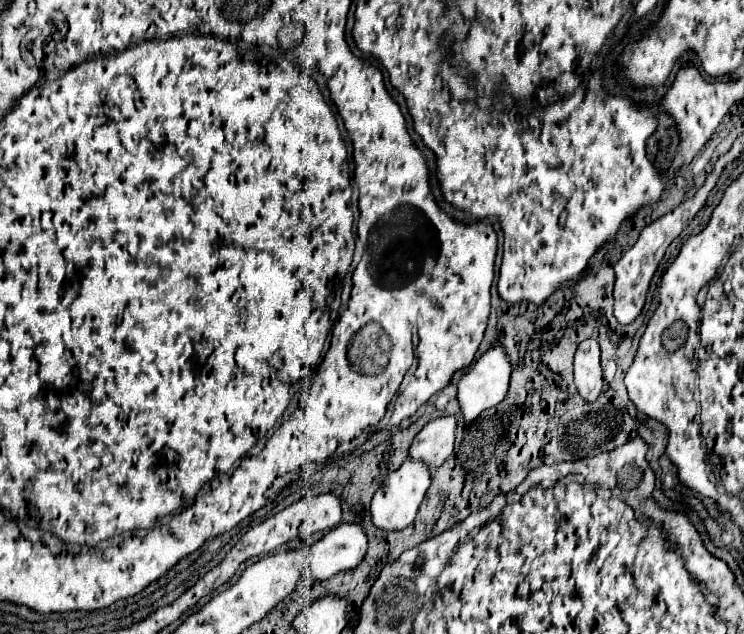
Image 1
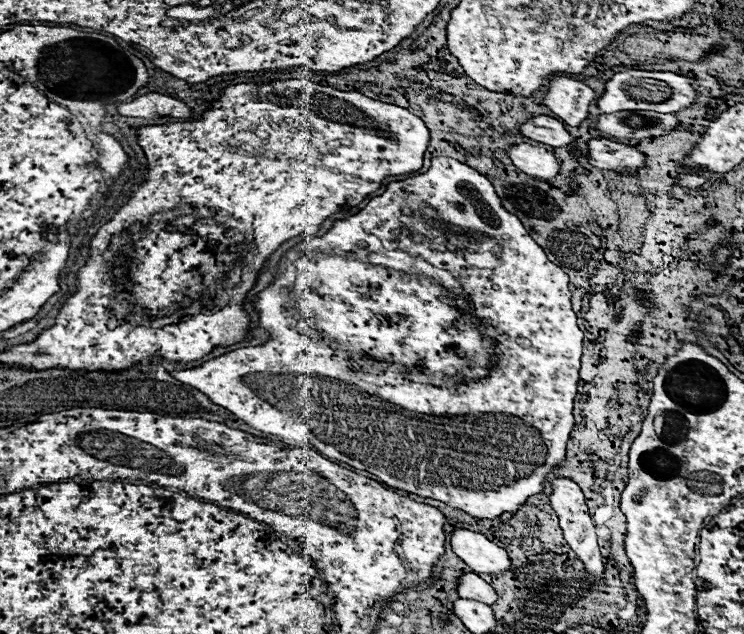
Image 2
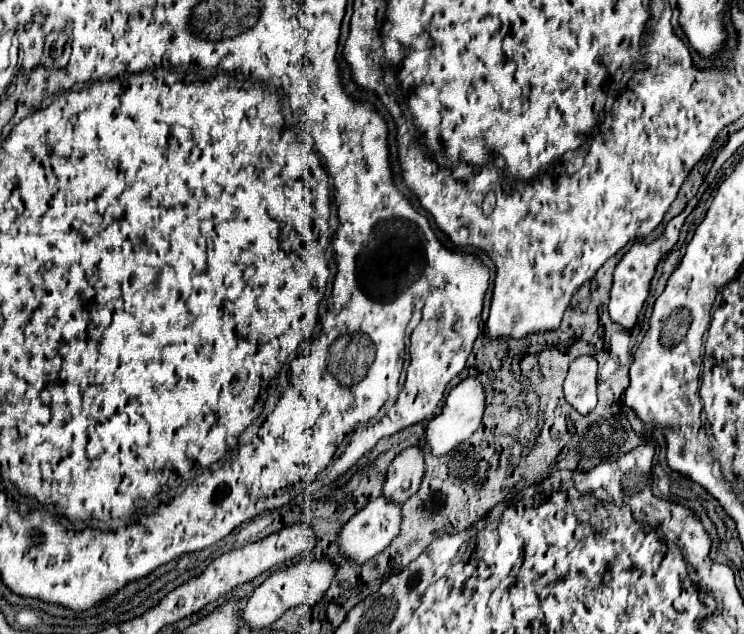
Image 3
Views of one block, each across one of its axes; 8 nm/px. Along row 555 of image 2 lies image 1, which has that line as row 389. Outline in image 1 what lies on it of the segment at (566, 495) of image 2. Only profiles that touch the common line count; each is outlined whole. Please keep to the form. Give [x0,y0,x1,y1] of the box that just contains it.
[574,340,602,402]

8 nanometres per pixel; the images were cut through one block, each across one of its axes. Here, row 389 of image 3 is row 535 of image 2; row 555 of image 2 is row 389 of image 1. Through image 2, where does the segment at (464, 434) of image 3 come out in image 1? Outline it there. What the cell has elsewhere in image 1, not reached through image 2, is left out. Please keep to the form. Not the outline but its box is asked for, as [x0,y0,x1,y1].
[456,348,510,424]

